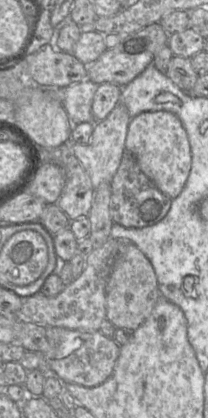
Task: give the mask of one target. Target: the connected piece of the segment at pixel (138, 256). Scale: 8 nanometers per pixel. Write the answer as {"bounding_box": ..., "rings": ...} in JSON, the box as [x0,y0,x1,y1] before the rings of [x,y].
{"bounding_box":[106,241,160,330],"rings":[[[120,241],[106,284],[106,318],[116,328],[136,330],[160,299],[156,274],[149,259],[133,243]]]}

